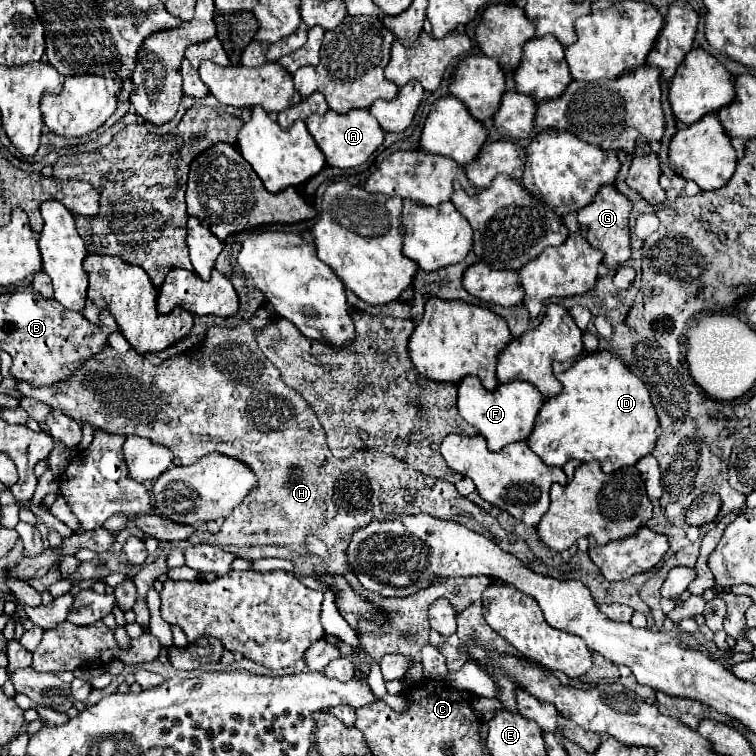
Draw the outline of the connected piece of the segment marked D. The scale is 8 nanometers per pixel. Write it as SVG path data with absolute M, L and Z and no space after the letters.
M594 351L584 353L574 361L554 361L552 363L554 377L562 383L562 391L544 401L542 411L538 411L538 421L528 437L530 449L548 465L562 467L570 459L598 461L604 473L618 471L620 467L634 465L640 457L648 455L654 449L658 439L658 417L654 407L650 407L650 395L646 393L646 385L628 369L628 365L610 351Z

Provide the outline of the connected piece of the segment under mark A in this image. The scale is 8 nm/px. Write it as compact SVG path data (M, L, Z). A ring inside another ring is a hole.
M328 109L324 115L312 113L310 117L306 117L306 127L316 139L320 151L326 155L326 163L340 169L362 165L384 141L384 131L368 109L350 109L350 113L334 113L332 109Z

